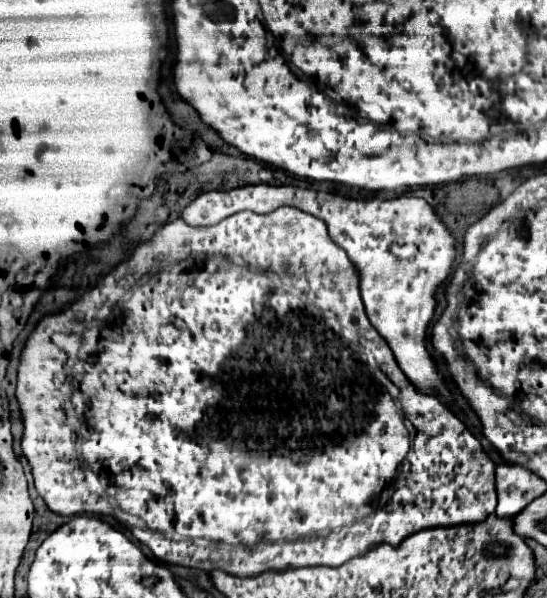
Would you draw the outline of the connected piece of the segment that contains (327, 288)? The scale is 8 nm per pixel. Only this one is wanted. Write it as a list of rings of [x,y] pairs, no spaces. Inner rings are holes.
[[[278,207],[276,211],[272,211],[272,213],[268,213],[268,215],[256,215],[256,213],[252,213],[252,211],[240,211],[240,213],[236,213],[236,215],[226,217],[226,219],[220,221],[218,225],[210,225],[210,227],[202,227],[202,229],[194,229],[192,225],[186,225],[182,219],[176,219],[176,221],[170,221],[170,223],[162,225],[162,227],[156,231],[156,235],[154,235],[150,241],[140,244],[134,250],[134,253],[138,253],[138,249],[142,249],[142,253],[146,253],[146,257],[142,257],[142,261],[138,261],[138,264],[154,265],[154,257],[156,257],[160,269],[158,269],[158,273],[156,273],[154,277],[150,277],[150,281],[144,281],[142,285],[134,285],[134,289],[132,289],[132,293],[130,293],[130,299],[126,299],[126,303],[118,303],[118,305],[114,305],[114,303],[118,301],[118,295],[122,295],[122,293],[118,291],[118,287],[116,287],[116,293],[114,293],[114,289],[108,291],[108,287],[100,287],[100,289],[96,289],[94,293],[98,293],[98,295],[86,295],[86,291],[84,291],[74,303],[62,307],[62,311],[44,315],[44,317],[38,321],[38,325],[34,327],[34,331],[30,333],[30,337],[28,337],[24,349],[22,349],[22,355],[20,355],[20,367],[18,367],[18,385],[16,385],[16,399],[18,399],[18,403],[20,403],[20,415],[22,415],[22,425],[24,425],[22,453],[24,453],[24,457],[28,459],[28,463],[30,463],[30,467],[32,467],[32,475],[34,475],[36,491],[38,491],[38,495],[44,499],[44,503],[48,505],[50,511],[54,511],[56,515],[62,515],[62,517],[70,517],[70,515],[78,515],[78,513],[94,513],[94,515],[96,515],[96,513],[98,513],[98,515],[110,515],[110,513],[112,513],[112,507],[110,507],[110,503],[108,503],[106,499],[98,499],[98,497],[94,497],[94,495],[90,495],[90,493],[86,491],[86,483],[84,483],[84,477],[82,477],[82,465],[80,465],[78,455],[74,453],[74,429],[72,429],[70,425],[80,426],[80,421],[74,417],[74,408],[70,402],[72,393],[65,388],[66,386],[64,386],[64,384],[70,382],[72,378],[74,379],[74,383],[76,383],[76,389],[74,389],[74,391],[82,395],[82,407],[84,407],[84,413],[80,415],[80,419],[86,423],[88,429],[88,433],[86,433],[86,451],[84,451],[84,465],[90,467],[92,471],[96,471],[96,469],[106,471],[106,475],[108,475],[106,497],[108,497],[108,499],[114,499],[116,505],[118,505],[118,509],[122,509],[122,511],[126,511],[126,513],[132,513],[132,515],[138,515],[138,517],[146,523],[146,527],[148,527],[150,531],[156,531],[156,533],[150,533],[150,531],[136,529],[136,539],[142,541],[146,547],[152,545],[152,553],[154,553],[154,549],[156,549],[156,555],[158,555],[160,559],[164,559],[164,561],[168,561],[168,563],[174,563],[174,565],[198,567],[198,569],[202,569],[202,571],[212,571],[212,569],[218,569],[218,567],[220,567],[222,571],[228,569],[228,573],[230,573],[230,575],[236,575],[236,577],[254,577],[254,575],[264,573],[266,569],[286,571],[286,569],[290,569],[290,567],[304,567],[304,565],[340,567],[342,563],[346,563],[346,561],[350,561],[350,559],[354,559],[354,557],[366,555],[366,553],[368,553],[372,547],[376,547],[376,545],[388,543],[388,545],[392,545],[392,547],[398,547],[398,545],[400,545],[406,537],[410,537],[412,533],[418,533],[418,531],[424,531],[424,529],[434,529],[434,527],[454,527],[454,525],[464,525],[464,523],[480,523],[480,521],[484,521],[490,513],[494,513],[494,507],[496,507],[496,495],[494,495],[494,469],[496,469],[496,465],[494,465],[494,461],[484,453],[480,441],[478,441],[478,439],[466,429],[466,425],[464,425],[458,417],[454,417],[442,403],[438,403],[438,401],[436,401],[434,397],[430,397],[430,395],[418,393],[418,391],[414,389],[414,385],[410,385],[410,381],[406,381],[406,377],[402,377],[402,369],[398,369],[398,363],[394,361],[394,353],[390,353],[390,347],[388,347],[386,341],[379,335],[378,339],[368,341],[367,351],[372,351],[372,353],[374,353],[374,357],[376,357],[376,361],[378,361],[378,367],[380,367],[380,369],[386,373],[386,377],[400,389],[398,401],[400,401],[400,405],[402,405],[402,411],[404,411],[404,413],[402,413],[402,411],[398,409],[398,405],[394,403],[394,399],[390,397],[388,389],[386,389],[386,387],[382,385],[382,381],[376,377],[376,369],[378,369],[378,367],[374,365],[374,361],[364,353],[364,349],[362,349],[360,345],[352,343],[357,340],[358,335],[356,332],[356,328],[359,328],[359,320],[356,320],[359,315],[358,311],[362,311],[366,314],[364,305],[363,307],[351,307],[351,302],[354,302],[354,291],[358,291],[358,275],[356,275],[354,265],[350,263],[350,289],[348,289],[348,255],[342,253],[342,249],[336,247],[336,245],[330,241],[328,231],[326,231],[326,225],[322,223],[322,219],[316,219],[314,215],[304,213],[304,211],[298,211],[298,209],[294,209],[294,207]],[[112,305],[114,305],[114,307],[118,309],[118,313],[120,313],[118,319],[102,321],[102,319],[106,319],[108,315],[114,313],[114,311],[112,311]],[[270,309],[275,313],[275,317],[272,317],[272,320],[274,320],[272,322],[276,322],[276,325],[280,325],[280,329],[296,331],[296,345],[314,345],[314,349],[320,349],[320,357],[306,357],[306,351],[304,351],[304,349],[292,349],[292,347],[286,349],[286,343],[278,343],[278,327],[270,327]],[[345,329],[351,331],[354,336],[351,338],[345,337],[346,339],[344,339],[342,333],[343,331],[345,332]],[[404,415],[410,419],[410,423],[412,423],[414,429],[416,429],[416,435],[414,435],[414,441],[412,441],[412,449],[410,449],[410,435],[408,435],[408,429],[404,427]],[[406,455],[408,455],[408,463],[410,463],[410,471],[408,471],[408,475],[404,477],[404,483],[394,491],[394,495],[390,497],[390,501],[380,509],[378,499],[380,499],[382,491],[384,491],[388,485],[394,483],[392,479],[398,477],[400,465],[402,465],[402,461],[406,459]],[[328,529],[330,529],[330,531],[336,531],[336,529],[338,529],[338,533],[326,533],[326,537],[318,537],[318,533],[328,531]]]

